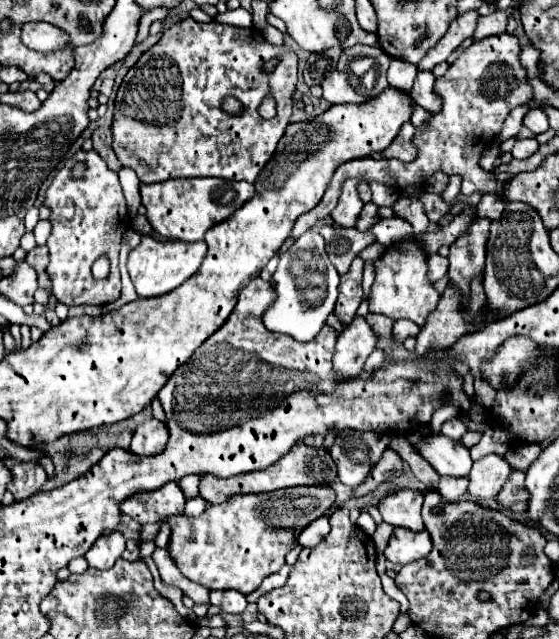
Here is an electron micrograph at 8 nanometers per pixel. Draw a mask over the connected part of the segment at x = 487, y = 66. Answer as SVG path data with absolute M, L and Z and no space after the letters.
M502 33L492 35L482 41L474 41L468 49L462 51L462 55L448 67L444 77L436 79L434 91L442 95L442 111L438 115L432 115L432 121L426 131L416 131L414 145L418 147L418 157L412 163L402 163L398 159L380 159L374 161L372 157L356 159L342 163L336 173L332 175L332 181L328 183L328 189L316 205L316 209L304 213L298 217L292 237L298 239L304 231L314 227L316 223L324 221L332 211L332 201L338 199L342 183L348 177L364 175L368 181L380 181L384 185L390 185L394 189L406 189L406 187L418 187L424 189L426 181L436 173L444 171L446 175L462 175L462 193L496 193L498 181L494 173L488 173L480 169L478 159L484 151L484 143L492 143L492 139L500 133L502 123L506 115L532 99L532 87L528 85L526 69L518 61L520 43L516 35Z

